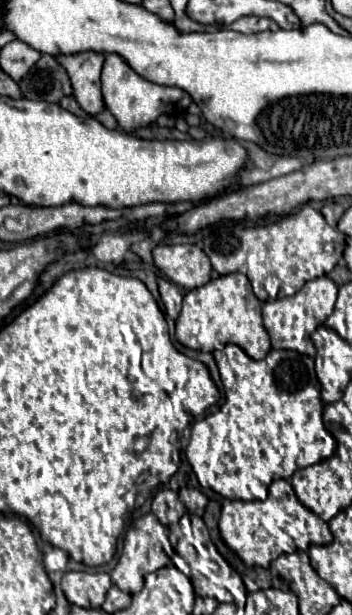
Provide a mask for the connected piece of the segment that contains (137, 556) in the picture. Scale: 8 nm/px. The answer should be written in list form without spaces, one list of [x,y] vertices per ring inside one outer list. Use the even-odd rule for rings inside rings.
[[[148,513],[146,517],[134,521],[134,525],[124,535],[122,555],[110,573],[112,583],[130,595],[138,593],[144,585],[144,575],[170,564],[172,555],[173,547],[169,541],[168,528],[162,525],[155,515]]]

